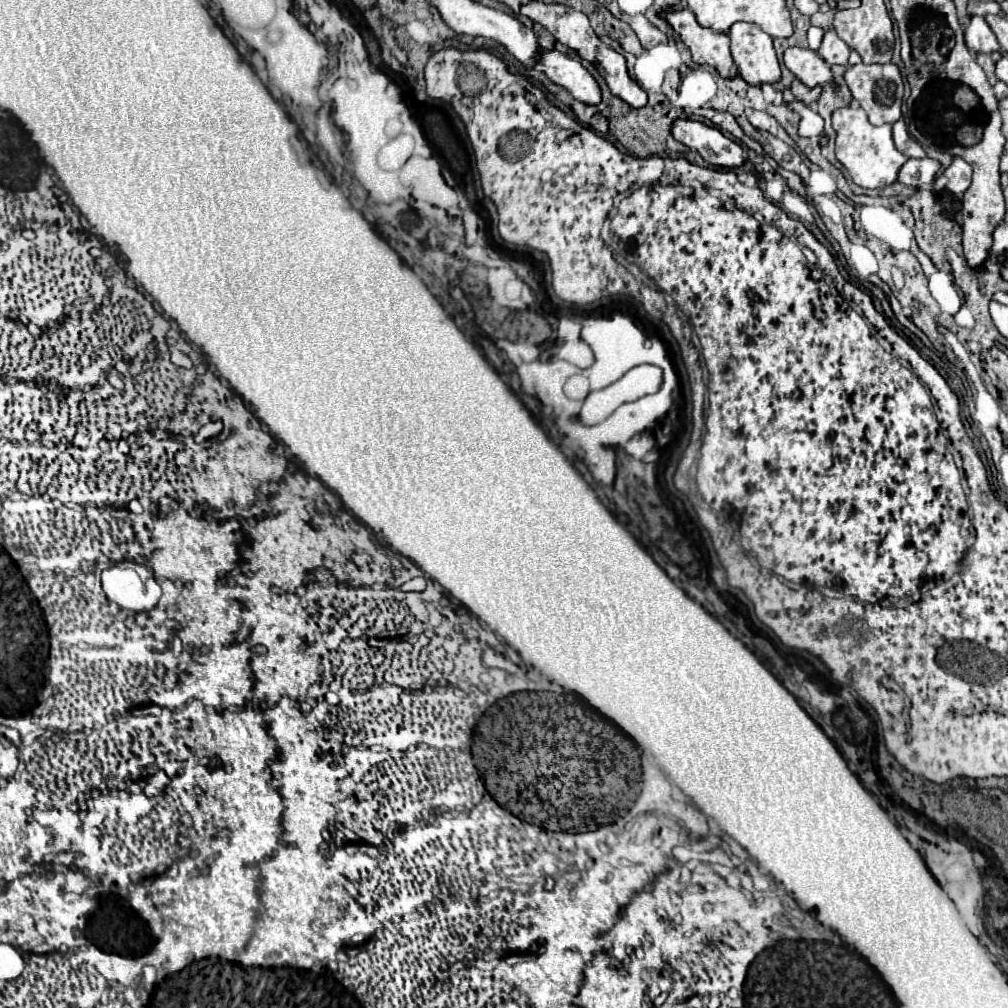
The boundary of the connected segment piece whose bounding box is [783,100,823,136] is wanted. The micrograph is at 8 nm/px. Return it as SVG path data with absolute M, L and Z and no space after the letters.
M793 100L793 102L783 102L787 108L795 110L797 114L801 114L801 122L799 122L799 136L819 136L823 132L823 118L815 112L811 112L803 102Z

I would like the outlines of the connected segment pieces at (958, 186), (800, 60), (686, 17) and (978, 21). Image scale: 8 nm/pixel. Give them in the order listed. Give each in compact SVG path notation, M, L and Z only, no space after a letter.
M953 158L953 162L945 168L947 190L949 192L965 192L971 182L971 166L963 158Z
M787 48L783 54L783 62L789 68L789 72L795 74L797 80L801 80L805 86L823 86L825 82L831 82L831 70L825 60L817 56L815 50L805 48Z
M687 6L681 10L663 10L661 18L681 36L683 44L691 50L695 64L709 64L717 68L723 78L735 76L735 62L729 52L727 34L699 26L695 14Z
M983 16L971 18L969 26L965 28L965 44L975 56L977 54L991 54L991 52L999 50L999 42Z

